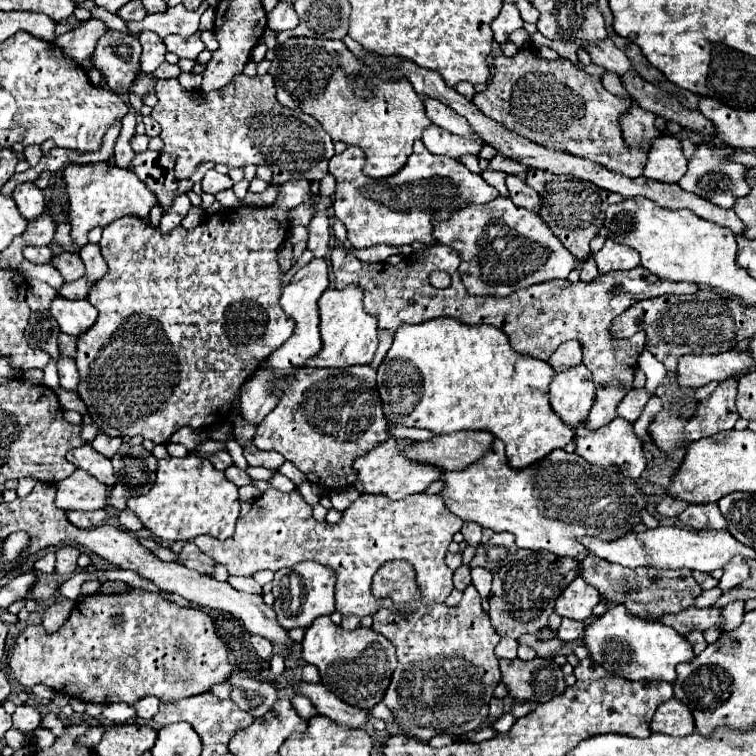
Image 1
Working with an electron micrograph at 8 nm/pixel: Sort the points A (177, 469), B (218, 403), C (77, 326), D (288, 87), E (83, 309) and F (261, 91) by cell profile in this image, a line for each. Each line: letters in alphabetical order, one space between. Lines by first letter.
A
B
C E
D
F

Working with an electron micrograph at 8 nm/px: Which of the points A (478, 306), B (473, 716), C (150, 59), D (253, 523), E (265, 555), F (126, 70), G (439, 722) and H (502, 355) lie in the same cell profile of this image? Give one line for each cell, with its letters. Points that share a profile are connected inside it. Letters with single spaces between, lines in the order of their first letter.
A
B G
C
D E
F
H

